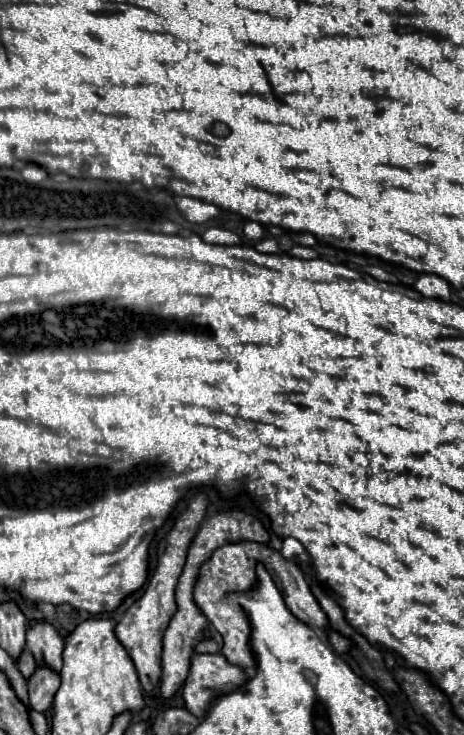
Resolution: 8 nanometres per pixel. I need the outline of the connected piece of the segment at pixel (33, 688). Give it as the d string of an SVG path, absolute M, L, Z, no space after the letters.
M47 665L37 667L29 679L31 707L35 707L37 711L49 709L53 703L53 695L59 689L59 685L61 685L61 679L59 679L57 671L49 669Z

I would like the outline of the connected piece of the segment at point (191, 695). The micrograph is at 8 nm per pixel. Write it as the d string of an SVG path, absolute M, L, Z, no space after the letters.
M193 653L189 675L183 683L185 707L201 719L217 695L235 691L245 681L243 669L229 665L221 653Z

